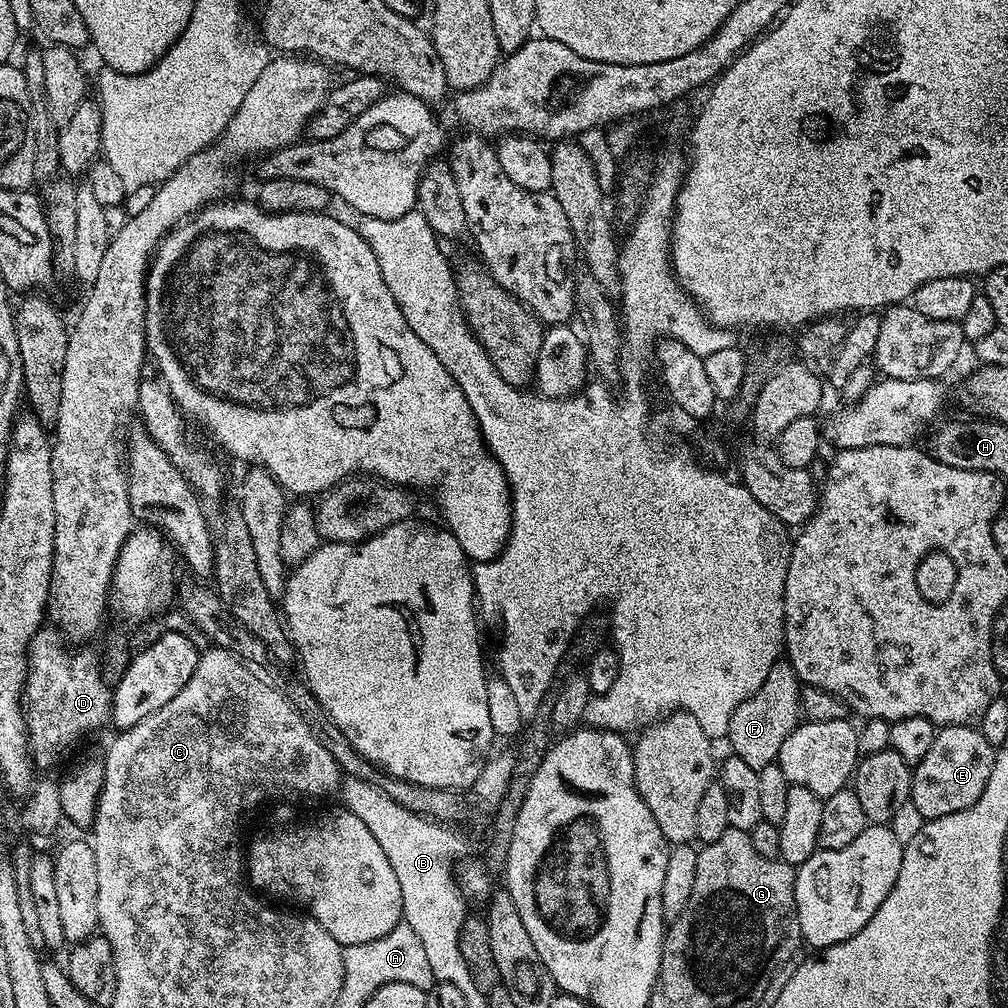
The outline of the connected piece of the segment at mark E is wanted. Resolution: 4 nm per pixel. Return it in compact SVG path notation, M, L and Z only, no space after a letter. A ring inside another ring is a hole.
M966 724L941 727L926 758L914 766L911 804L918 806L918 814L922 814L925 821L937 820L946 814L958 814L974 806L974 802L982 798L986 782L990 782L996 754L997 749L992 748L986 738L982 738L979 727Z

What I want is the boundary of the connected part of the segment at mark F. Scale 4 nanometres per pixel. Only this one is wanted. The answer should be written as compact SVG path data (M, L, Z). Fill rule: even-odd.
M778 662L770 666L770 674L766 674L766 682L758 686L756 693L730 714L730 726L726 743L729 744L731 755L742 758L746 766L757 770L768 764L779 761L782 742L790 738L802 720L802 681L796 676L796 671L787 662Z

